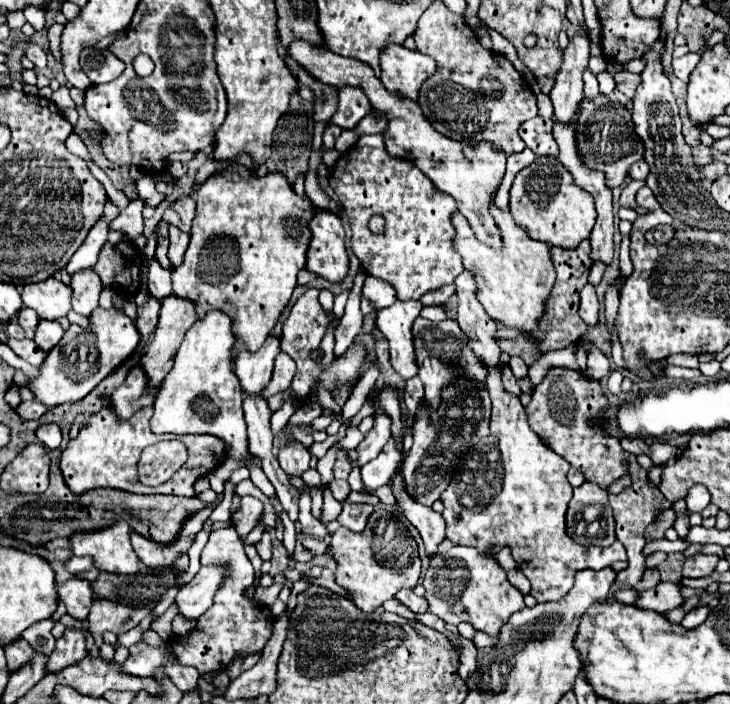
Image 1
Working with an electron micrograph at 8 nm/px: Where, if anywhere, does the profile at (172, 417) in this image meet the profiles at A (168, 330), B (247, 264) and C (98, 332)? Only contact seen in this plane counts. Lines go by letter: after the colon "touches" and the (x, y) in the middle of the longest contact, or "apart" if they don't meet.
A: touches (177, 350)
B: touches (228, 316)
C: apart

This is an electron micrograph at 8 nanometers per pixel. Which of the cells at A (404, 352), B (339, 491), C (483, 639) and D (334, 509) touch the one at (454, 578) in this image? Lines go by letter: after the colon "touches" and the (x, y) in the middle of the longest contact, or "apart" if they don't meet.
A: apart
B: apart
C: touches (486, 633)
D: apart

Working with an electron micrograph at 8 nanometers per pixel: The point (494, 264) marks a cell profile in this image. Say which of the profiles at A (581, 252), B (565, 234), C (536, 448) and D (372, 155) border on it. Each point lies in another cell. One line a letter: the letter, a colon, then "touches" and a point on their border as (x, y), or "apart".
A: touches (549, 294)
B: touches (525, 230)
C: touches (477, 294)
D: touches (454, 239)

